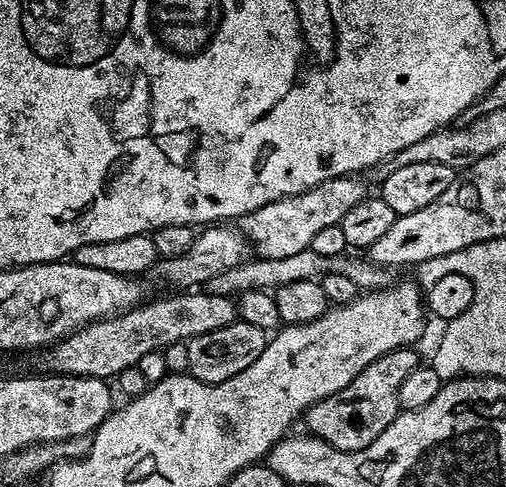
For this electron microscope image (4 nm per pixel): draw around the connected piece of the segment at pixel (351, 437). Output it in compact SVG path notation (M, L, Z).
M404 348L394 350L377 360L373 360L341 392L333 396L325 396L317 404L307 409L305 415L306 429L315 437L325 440L333 448L338 450L360 450L369 448L389 424L400 414L399 393L405 376L413 372L421 364L418 349Z

